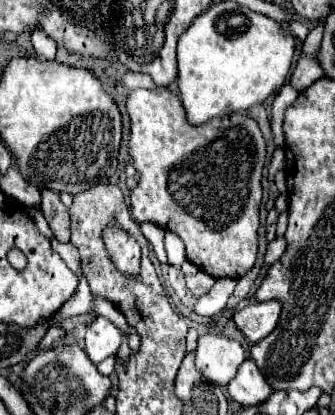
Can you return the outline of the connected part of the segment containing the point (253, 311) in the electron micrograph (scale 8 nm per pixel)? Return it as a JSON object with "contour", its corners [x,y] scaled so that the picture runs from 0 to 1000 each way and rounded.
{"contour":[[[833,728],[743,733],[725,747],[696,757],[696,776],[701,776],[707,795],[749,829],[767,829],[773,819],[785,819],[791,810],[803,810],[815,800],[815,790],[827,786],[827,771],[833,771],[833,752],[839,752]]]}

